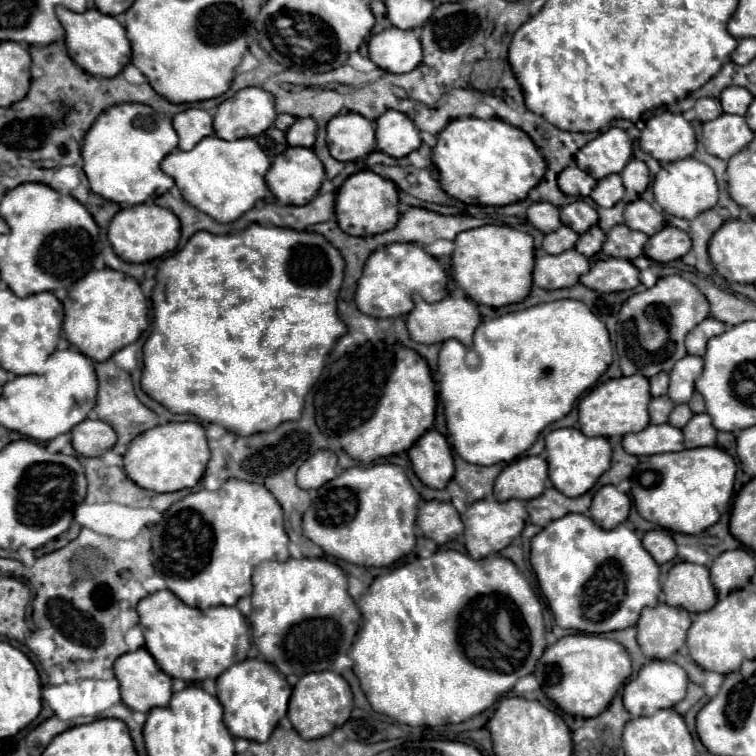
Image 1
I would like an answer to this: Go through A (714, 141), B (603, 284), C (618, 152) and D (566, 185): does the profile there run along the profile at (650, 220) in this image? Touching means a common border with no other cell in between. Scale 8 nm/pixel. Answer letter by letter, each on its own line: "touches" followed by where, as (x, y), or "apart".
A: apart
B: apart
C: apart
D: apart

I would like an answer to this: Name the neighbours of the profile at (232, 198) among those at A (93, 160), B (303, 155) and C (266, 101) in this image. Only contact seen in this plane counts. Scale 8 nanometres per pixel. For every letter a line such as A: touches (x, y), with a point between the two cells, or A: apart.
A: touches (163, 170)
B: touches (265, 182)
C: touches (232, 139)

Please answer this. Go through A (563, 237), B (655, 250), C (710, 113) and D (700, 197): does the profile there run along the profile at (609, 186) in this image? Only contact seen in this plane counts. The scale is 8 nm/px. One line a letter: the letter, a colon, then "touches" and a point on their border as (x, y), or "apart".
A: apart
B: apart
C: apart
D: apart

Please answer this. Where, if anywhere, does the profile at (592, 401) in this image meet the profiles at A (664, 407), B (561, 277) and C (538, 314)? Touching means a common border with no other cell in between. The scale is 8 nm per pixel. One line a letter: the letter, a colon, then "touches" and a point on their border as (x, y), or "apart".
A: touches (648, 410)
B: apart
C: touches (585, 392)

